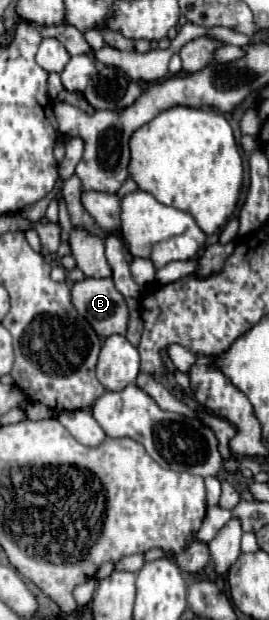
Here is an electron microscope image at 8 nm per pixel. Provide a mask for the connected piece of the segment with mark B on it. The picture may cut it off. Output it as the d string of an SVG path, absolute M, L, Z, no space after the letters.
M85 278L71 288L73 306L97 330L97 336L125 334L129 310L111 278Z

